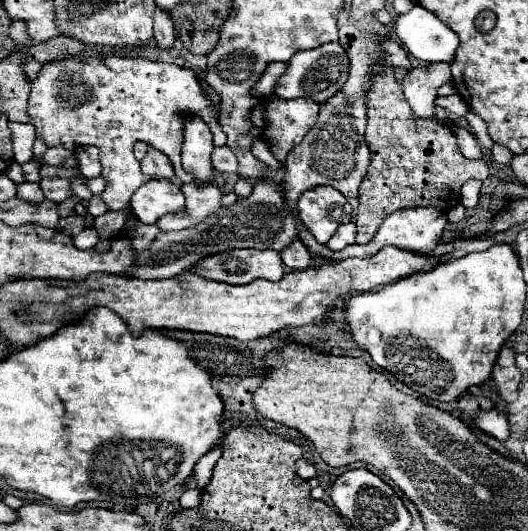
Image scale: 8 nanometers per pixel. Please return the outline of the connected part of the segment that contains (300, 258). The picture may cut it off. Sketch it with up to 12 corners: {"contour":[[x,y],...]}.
{"contour":[[293,242],[281,252],[289,270],[309,268],[311,254],[303,242]]}

